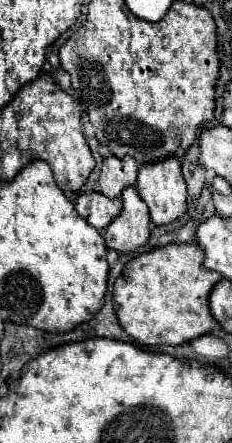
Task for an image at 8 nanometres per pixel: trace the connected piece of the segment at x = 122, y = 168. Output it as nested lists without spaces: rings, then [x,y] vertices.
[[[115,156],[105,158],[101,176],[99,176],[101,194],[109,198],[119,198],[125,188],[135,186],[137,172],[139,172],[139,164],[135,158],[129,158],[129,156],[125,156],[125,160],[119,160]]]

